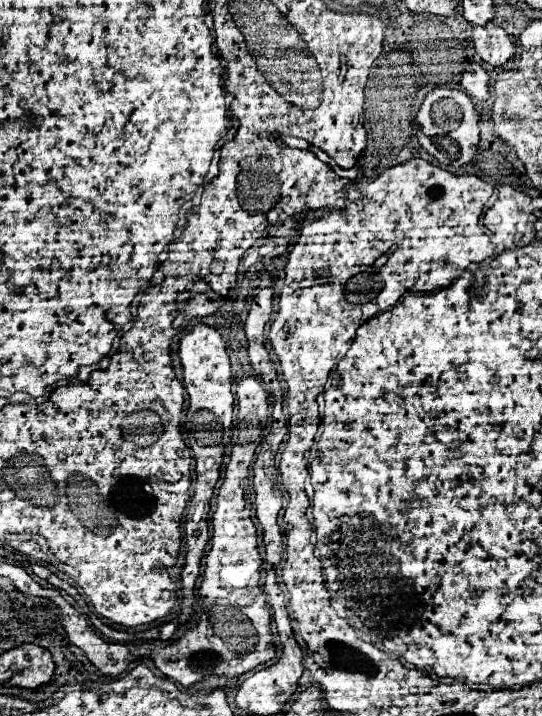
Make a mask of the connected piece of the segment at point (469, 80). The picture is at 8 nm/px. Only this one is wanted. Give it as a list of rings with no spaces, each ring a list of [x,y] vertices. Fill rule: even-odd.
[[[479,63],[467,65],[467,69],[461,75],[461,85],[463,85],[465,93],[479,101],[489,99],[489,81],[491,81],[489,73]]]

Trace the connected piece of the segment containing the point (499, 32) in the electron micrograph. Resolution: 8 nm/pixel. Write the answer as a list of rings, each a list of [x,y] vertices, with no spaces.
[[[487,23],[485,27],[475,27],[473,43],[479,57],[495,69],[503,67],[507,61],[515,57],[515,43],[505,33],[505,29],[497,27],[495,23]]]

